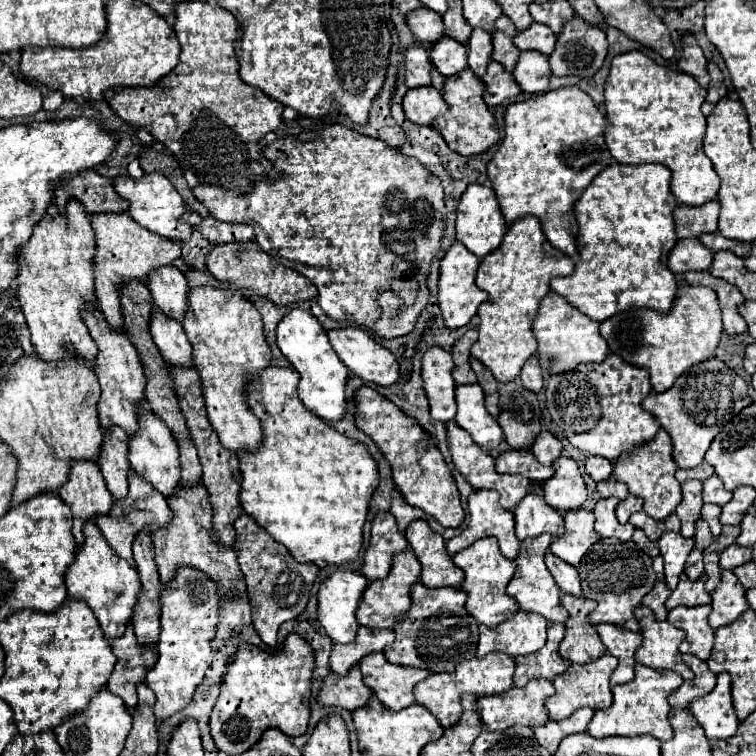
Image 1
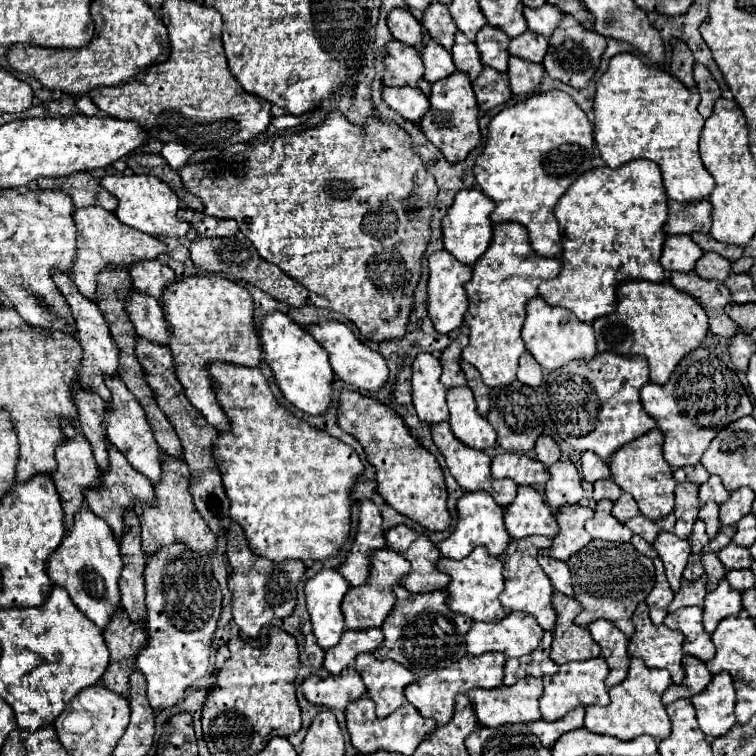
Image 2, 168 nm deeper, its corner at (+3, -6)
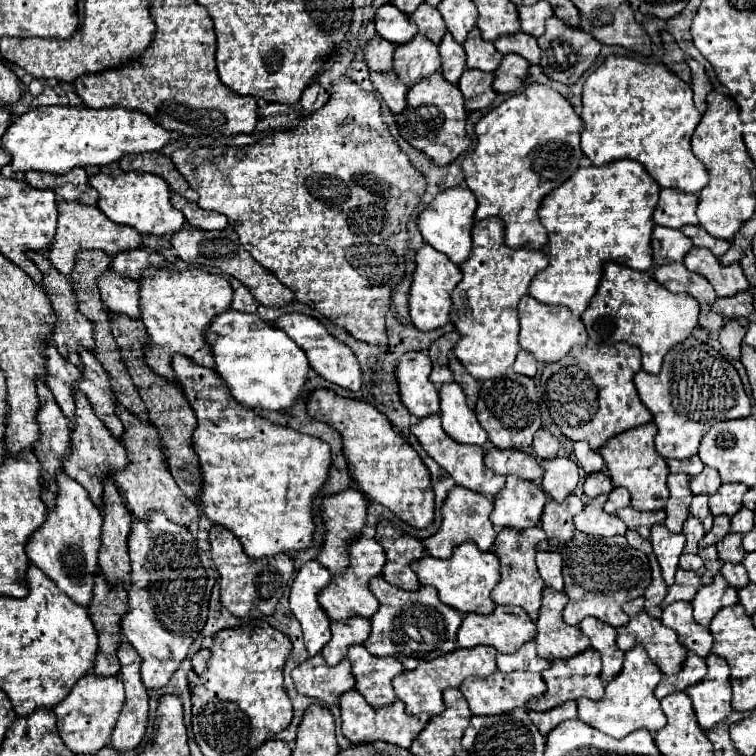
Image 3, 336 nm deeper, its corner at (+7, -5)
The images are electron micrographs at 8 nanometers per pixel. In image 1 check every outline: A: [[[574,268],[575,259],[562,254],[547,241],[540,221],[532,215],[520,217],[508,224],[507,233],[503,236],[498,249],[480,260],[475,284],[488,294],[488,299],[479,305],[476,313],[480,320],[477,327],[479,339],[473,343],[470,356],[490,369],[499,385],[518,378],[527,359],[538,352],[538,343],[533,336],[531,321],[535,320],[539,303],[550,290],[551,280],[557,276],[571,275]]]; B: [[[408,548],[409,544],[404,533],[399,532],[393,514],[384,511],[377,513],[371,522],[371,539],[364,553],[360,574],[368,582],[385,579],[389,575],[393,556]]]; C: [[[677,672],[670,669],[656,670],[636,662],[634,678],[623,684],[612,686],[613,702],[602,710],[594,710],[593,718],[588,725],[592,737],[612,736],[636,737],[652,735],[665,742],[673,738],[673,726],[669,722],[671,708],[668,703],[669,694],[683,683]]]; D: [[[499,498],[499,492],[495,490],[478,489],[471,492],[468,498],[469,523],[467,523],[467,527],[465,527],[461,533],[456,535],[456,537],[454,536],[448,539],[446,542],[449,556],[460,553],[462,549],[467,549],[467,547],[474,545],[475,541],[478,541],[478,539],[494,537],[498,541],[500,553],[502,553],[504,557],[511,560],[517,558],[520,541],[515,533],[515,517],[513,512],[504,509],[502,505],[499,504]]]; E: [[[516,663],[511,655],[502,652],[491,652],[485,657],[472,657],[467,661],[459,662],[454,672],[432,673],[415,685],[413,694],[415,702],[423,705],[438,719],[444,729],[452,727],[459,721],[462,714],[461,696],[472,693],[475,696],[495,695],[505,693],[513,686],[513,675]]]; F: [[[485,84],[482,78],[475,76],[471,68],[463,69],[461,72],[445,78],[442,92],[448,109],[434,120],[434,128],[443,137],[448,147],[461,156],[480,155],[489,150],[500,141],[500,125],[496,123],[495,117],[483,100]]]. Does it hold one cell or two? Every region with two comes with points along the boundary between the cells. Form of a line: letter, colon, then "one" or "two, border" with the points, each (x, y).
A: one
B: one
C: one
D: one
E: one
F: one

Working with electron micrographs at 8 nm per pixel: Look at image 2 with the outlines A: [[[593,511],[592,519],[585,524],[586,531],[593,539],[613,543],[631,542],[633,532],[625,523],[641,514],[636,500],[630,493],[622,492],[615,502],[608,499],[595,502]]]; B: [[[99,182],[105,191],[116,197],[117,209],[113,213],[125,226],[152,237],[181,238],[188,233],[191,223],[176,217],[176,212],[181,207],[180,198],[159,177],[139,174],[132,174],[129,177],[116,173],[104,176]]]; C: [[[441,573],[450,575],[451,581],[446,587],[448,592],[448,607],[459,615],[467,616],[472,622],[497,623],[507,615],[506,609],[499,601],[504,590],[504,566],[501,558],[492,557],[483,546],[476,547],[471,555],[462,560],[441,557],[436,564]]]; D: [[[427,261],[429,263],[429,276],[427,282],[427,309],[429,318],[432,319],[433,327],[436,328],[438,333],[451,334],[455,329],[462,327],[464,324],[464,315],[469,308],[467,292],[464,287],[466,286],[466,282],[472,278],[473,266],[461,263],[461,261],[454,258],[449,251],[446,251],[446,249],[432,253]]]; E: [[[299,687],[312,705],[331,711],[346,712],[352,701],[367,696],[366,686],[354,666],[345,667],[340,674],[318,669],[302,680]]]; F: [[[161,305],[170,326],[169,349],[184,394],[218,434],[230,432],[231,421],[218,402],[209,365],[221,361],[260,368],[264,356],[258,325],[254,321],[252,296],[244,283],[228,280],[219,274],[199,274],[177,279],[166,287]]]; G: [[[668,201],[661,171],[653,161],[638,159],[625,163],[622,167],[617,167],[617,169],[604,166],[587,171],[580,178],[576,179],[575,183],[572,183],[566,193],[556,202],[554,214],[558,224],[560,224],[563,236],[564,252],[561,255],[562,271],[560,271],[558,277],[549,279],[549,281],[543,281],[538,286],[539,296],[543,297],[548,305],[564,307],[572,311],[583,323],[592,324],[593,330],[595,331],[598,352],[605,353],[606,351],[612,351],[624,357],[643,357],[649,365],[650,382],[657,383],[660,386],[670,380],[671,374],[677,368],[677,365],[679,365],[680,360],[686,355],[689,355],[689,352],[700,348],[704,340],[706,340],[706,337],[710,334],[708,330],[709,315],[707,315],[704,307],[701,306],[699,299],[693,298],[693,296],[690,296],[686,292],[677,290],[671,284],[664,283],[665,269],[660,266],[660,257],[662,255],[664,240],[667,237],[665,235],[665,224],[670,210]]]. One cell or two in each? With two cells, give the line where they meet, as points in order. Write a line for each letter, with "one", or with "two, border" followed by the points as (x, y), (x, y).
A: two, border (613, 502), (611, 514), (624, 524)
B: one
C: one
D: one
E: one
F: one
G: two, border (663, 282), (625, 280), (616, 292), (615, 309), (600, 315), (591, 323)

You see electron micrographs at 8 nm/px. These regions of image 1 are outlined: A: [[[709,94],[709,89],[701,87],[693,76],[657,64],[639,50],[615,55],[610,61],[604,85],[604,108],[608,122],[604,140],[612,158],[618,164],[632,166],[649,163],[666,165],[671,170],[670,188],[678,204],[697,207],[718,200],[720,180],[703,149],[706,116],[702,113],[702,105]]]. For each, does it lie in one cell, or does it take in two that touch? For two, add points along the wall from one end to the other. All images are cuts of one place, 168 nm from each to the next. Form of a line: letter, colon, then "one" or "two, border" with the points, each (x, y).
A: one

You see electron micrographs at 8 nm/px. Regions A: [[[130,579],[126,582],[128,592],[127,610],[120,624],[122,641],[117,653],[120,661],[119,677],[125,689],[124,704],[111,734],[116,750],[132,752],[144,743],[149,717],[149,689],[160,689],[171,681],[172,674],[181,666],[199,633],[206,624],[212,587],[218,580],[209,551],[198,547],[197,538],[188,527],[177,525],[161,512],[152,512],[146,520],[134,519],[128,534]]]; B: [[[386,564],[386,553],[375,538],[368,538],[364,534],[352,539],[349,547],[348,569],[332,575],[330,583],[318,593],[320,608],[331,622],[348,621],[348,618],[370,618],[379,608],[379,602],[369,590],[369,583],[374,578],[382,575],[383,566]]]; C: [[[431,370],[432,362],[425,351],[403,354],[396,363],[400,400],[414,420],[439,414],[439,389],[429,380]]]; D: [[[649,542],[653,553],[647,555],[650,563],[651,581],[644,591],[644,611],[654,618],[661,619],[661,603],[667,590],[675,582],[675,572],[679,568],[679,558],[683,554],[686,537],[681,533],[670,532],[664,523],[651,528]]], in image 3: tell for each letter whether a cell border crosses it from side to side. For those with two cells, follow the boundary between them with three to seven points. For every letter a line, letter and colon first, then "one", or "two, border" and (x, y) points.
A: two, border (122, 640), (126, 640), (140, 658), (139, 674), (141, 681), (148, 689)
B: one
C: one
D: two, border (653, 552), (659, 565), (661, 576), (669, 586)

